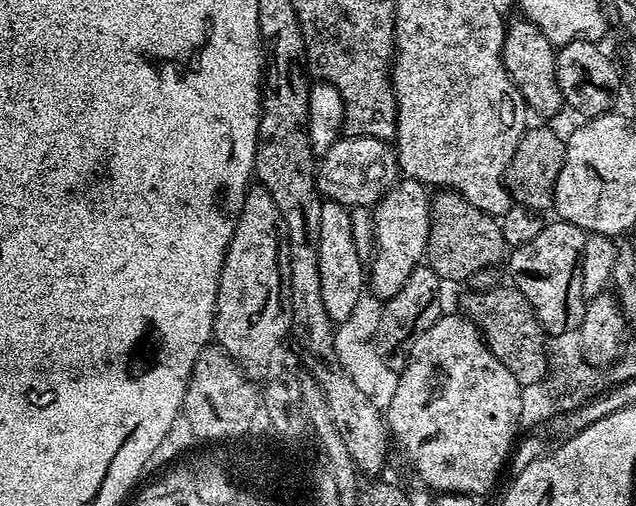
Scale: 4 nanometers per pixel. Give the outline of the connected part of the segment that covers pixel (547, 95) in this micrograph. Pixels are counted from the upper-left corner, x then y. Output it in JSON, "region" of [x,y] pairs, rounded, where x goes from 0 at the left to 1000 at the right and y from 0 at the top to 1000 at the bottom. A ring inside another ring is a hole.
{"region":[[[811,32],[811,38],[800,42],[792,69],[792,132],[802,150],[802,158],[814,174],[825,211],[838,227],[874,225],[881,215],[888,215],[884,182],[879,178],[877,142],[874,140],[876,93],[869,91],[858,71],[838,43],[832,43],[822,32]]]}

